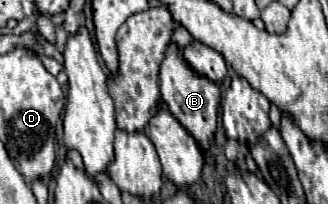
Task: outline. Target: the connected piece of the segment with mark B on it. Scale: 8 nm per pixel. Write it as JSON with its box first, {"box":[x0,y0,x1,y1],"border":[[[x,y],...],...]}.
{"box":[160,43,220,151],"border":[[[172,43],[166,51],[166,57],[160,67],[160,95],[168,105],[168,111],[180,121],[180,125],[198,141],[202,151],[210,149],[218,125],[218,107],[220,107],[220,87],[206,77],[200,77],[192,71],[192,67],[180,57],[176,43]]]}

